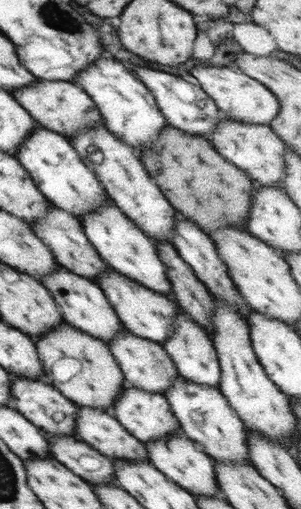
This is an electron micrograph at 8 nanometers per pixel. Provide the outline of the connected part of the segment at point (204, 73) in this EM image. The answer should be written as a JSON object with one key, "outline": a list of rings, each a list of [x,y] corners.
{"outline":[[[196,62],[190,72],[200,83],[200,88],[213,99],[222,115],[233,118],[237,123],[247,125],[271,125],[279,113],[279,100],[260,81],[245,75],[242,71],[233,71],[228,66],[213,66]]]}

